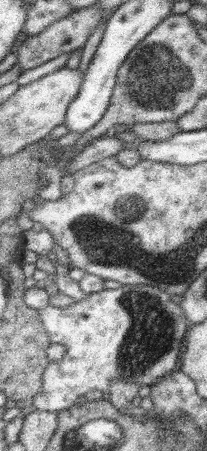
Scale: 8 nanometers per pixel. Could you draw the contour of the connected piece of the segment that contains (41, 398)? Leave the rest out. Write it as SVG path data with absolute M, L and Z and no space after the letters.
M144 284L137 285L122 285L116 289L102 289L98 292L92 292L85 294L82 300L73 301L71 305L67 307L54 307L51 305L46 305L44 308L39 310L39 320L41 321L42 328L46 332L48 339L51 343L61 344L66 347L66 351L62 359L56 361L55 363L48 361L47 366L44 368L42 374L41 391L37 393L30 399L27 404L34 407L35 410L44 410L45 412L58 412L66 410L73 406L78 398L81 398L85 393L91 391L101 391L102 393L108 392L110 387L110 382L115 382L116 380L124 380L125 382L132 382L133 384L138 384L139 386L151 386L158 382L160 378L163 378L166 374L171 374L173 371L178 369L178 363L180 360L180 354L182 353L182 346L184 344L184 339L187 330L190 326L186 323L182 316L182 310L180 306L175 304L170 300L170 295L167 292L162 292L159 288L148 286Z

